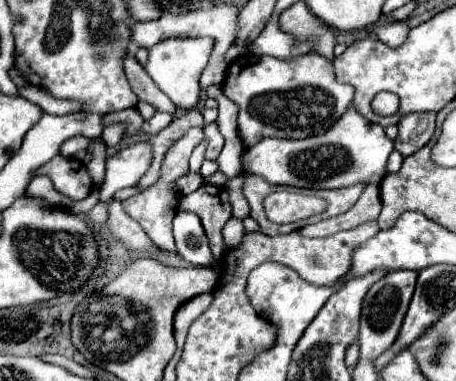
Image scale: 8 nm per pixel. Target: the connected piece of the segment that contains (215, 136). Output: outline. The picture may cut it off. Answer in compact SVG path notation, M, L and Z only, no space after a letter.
M207 124L205 126L205 140L207 140L207 150L205 150L205 160L217 160L223 148L223 136L217 128L217 124Z

